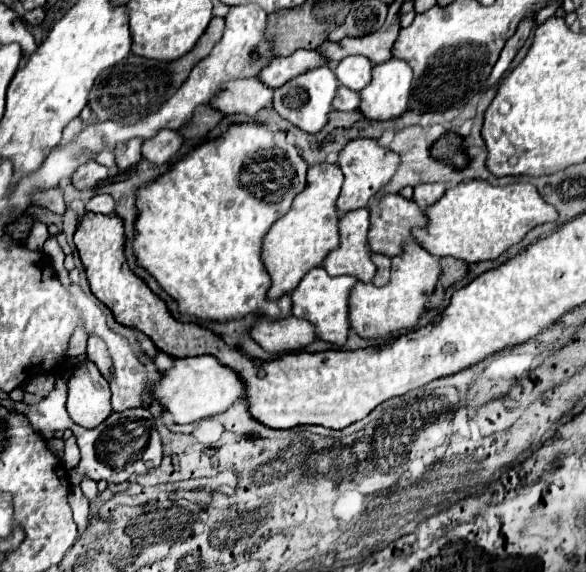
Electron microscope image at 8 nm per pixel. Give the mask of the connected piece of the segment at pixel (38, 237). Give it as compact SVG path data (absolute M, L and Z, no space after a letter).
M43 222L33 224L31 234L29 234L29 238L27 238L27 248L31 248L31 250L37 248L37 250L41 250L43 242L47 240L47 236L49 236L49 232L47 232L47 226L45 226Z

